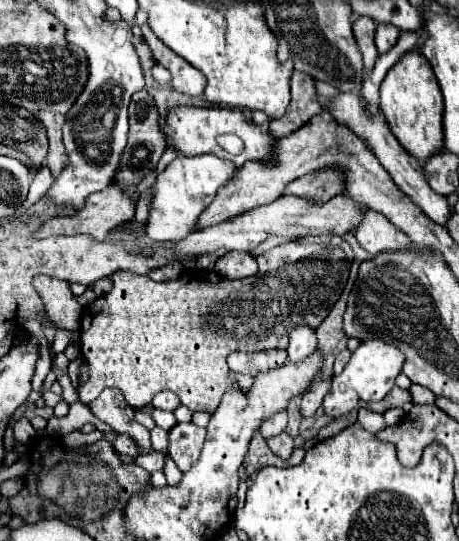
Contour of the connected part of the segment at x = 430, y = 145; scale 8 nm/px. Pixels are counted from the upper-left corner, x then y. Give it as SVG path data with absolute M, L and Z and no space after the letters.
M415 50L407 52L391 68L381 84L381 102L379 110L385 116L393 136L399 140L399 144L417 160L429 160L431 156L439 154L443 150L443 98L439 84L435 80L435 74L429 66L429 62Z

